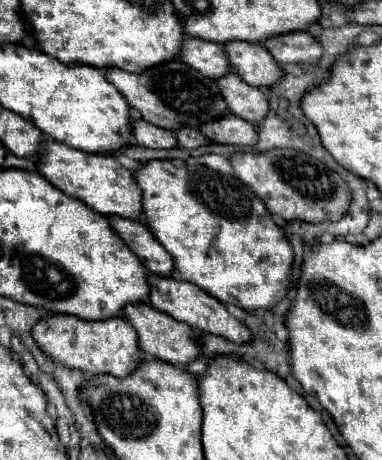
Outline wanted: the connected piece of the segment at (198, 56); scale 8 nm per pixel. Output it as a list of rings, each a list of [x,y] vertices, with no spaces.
[[[199,38],[183,40],[179,60],[209,78],[219,78],[229,72],[229,62],[223,52],[223,46]]]

